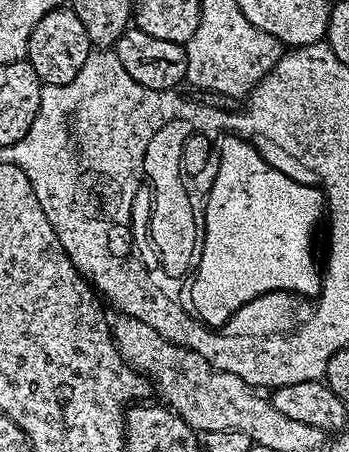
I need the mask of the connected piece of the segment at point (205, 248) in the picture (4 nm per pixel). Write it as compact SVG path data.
M226 134L221 137L219 158L219 172L215 174L215 180L209 183L209 191L204 197L206 203L206 224L204 220L204 235L200 240L200 251L196 256L196 270L198 273L194 276L194 285L190 288L189 307L195 316L207 324L209 328L219 329L240 311L248 302L260 298L269 292L288 292L302 296L317 297L322 290L323 273L320 271L320 260L314 257L314 231L318 228L318 223L324 220L324 192L321 187L313 188L310 184L301 184L298 180L293 180L286 172L281 172L278 168L273 168L256 149L253 148L249 139L243 138L237 134Z

